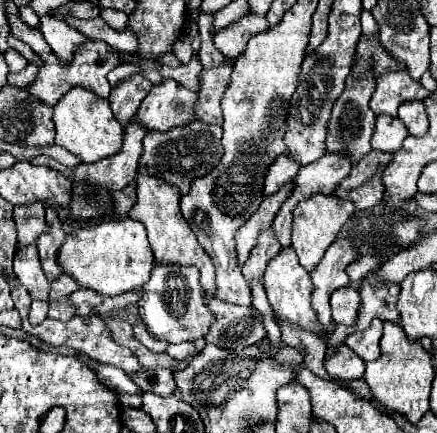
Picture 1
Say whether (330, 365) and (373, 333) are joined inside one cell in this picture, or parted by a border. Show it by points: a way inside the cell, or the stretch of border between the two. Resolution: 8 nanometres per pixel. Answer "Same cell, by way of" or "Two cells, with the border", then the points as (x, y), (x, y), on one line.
Two cells, with the border (344, 343), (351, 350), (353, 350), (353, 352), (357, 354), (357, 356), (359, 356), (359, 358), (364, 363), (366, 363)

